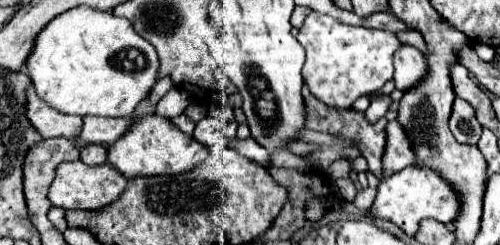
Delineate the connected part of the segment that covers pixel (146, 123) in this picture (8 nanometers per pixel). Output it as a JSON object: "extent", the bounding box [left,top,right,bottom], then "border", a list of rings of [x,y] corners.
{"extent":[107,115,211,179],"border":[[[159,115],[135,117],[133,127],[109,147],[107,161],[127,179],[155,177],[155,175],[181,175],[203,165],[211,157],[209,149],[195,143],[193,137],[181,133],[169,119]]]}

